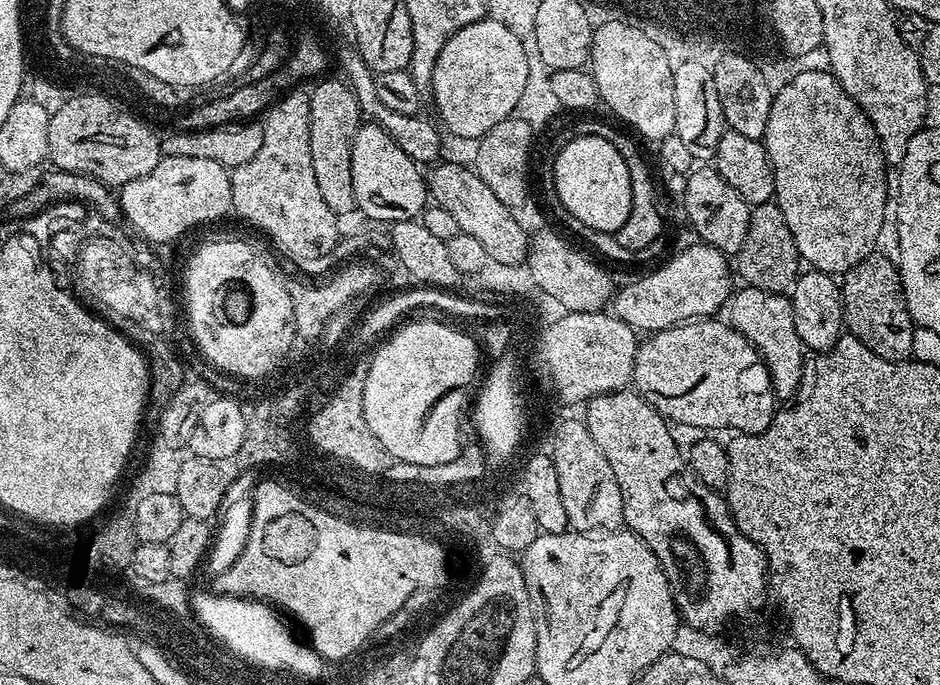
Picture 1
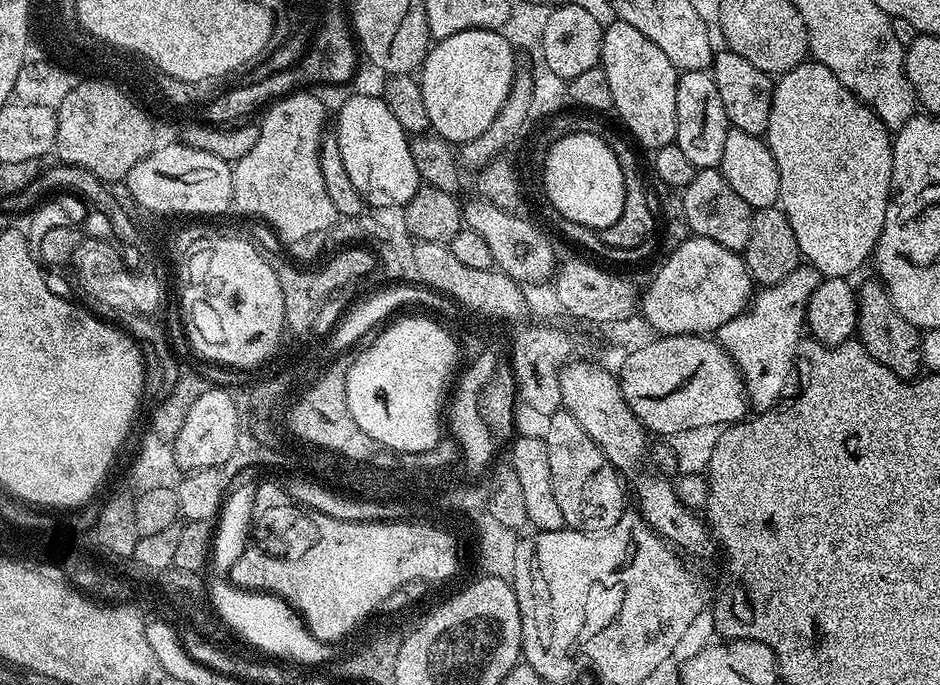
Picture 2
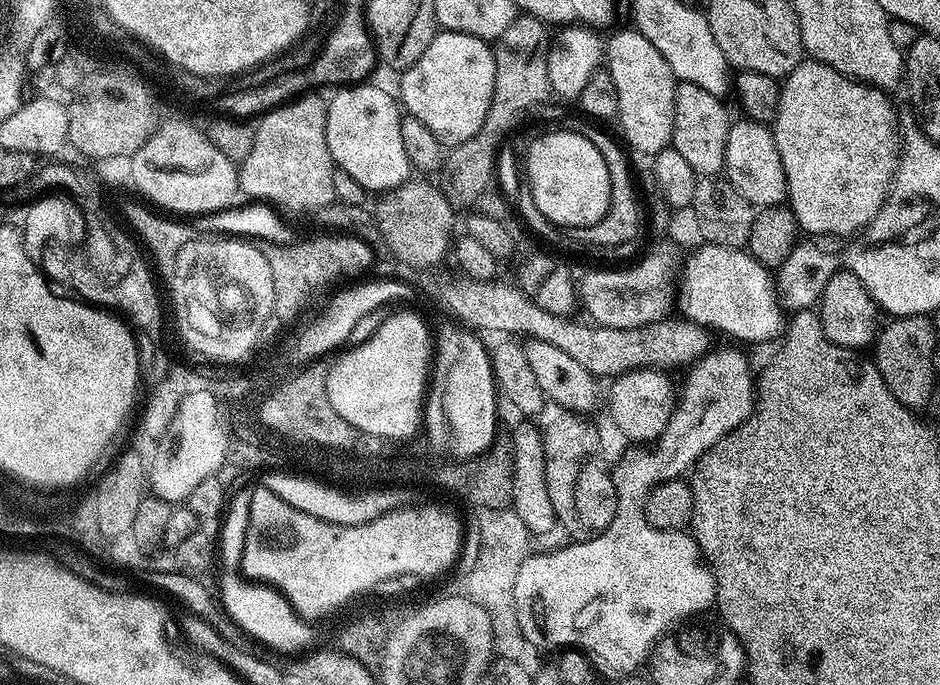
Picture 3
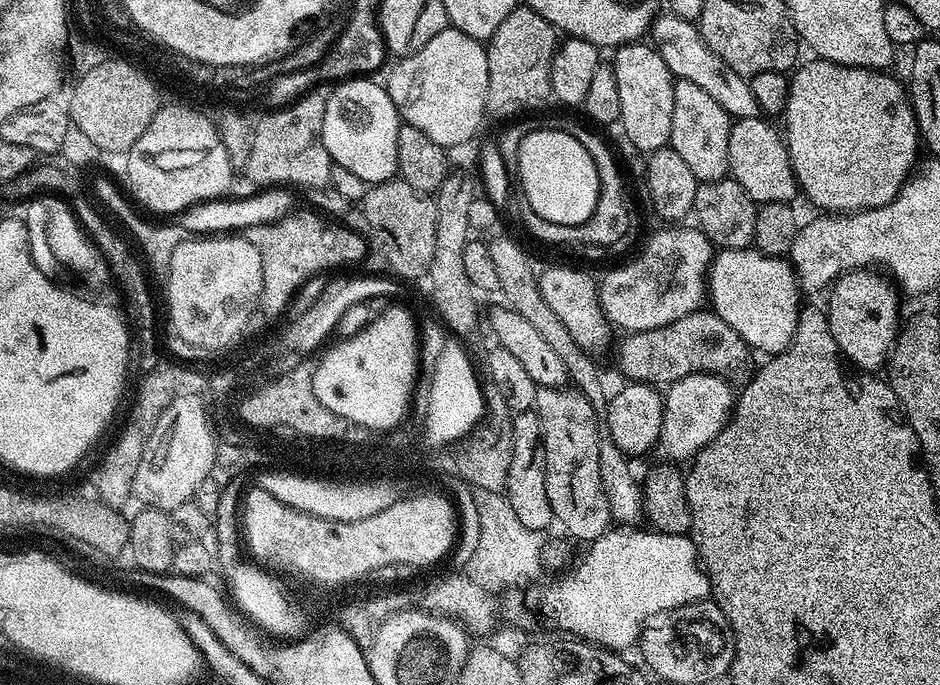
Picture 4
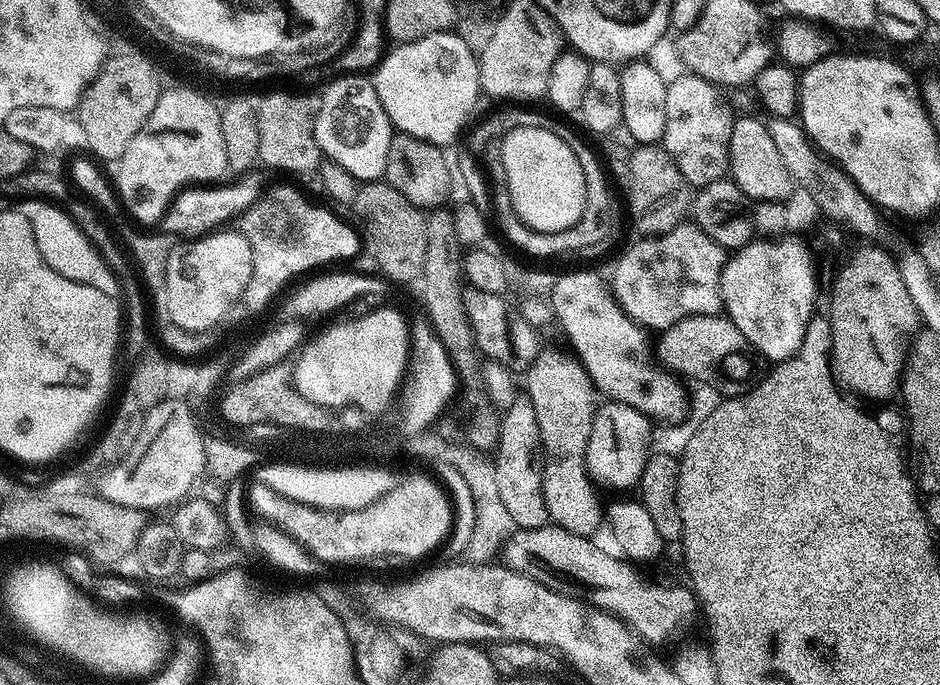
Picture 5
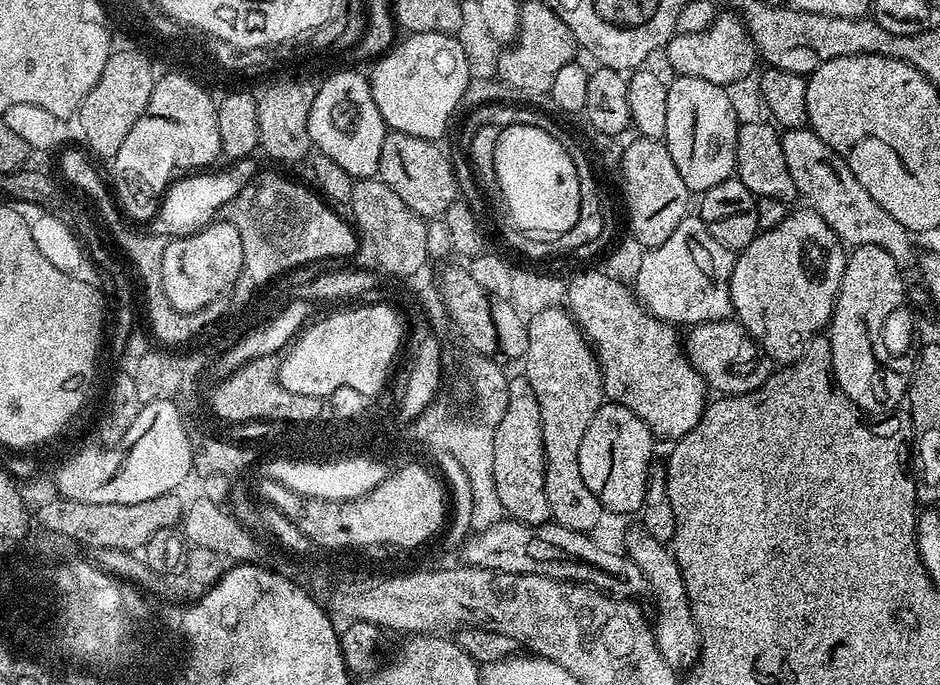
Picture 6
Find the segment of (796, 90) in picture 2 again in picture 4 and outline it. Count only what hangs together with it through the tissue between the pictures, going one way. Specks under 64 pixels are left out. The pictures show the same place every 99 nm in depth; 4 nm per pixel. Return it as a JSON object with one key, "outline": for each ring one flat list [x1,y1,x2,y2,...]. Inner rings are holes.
{"outline":[[812,58,809,64,801,63,795,69,788,86,788,101,782,113,782,135,788,146,790,162,796,175,796,182,801,193,808,195,808,200,813,204,816,210,823,210,828,214,837,213,856,213,863,212,865,209,880,208,891,202,900,189,907,183,909,177,913,175,917,167,916,151,922,148,922,137,916,124,916,116,912,111,912,102,909,100,909,93,905,85,899,84,889,73,884,70,873,70,871,68,848,68,844,64,835,64,829,60]]}

